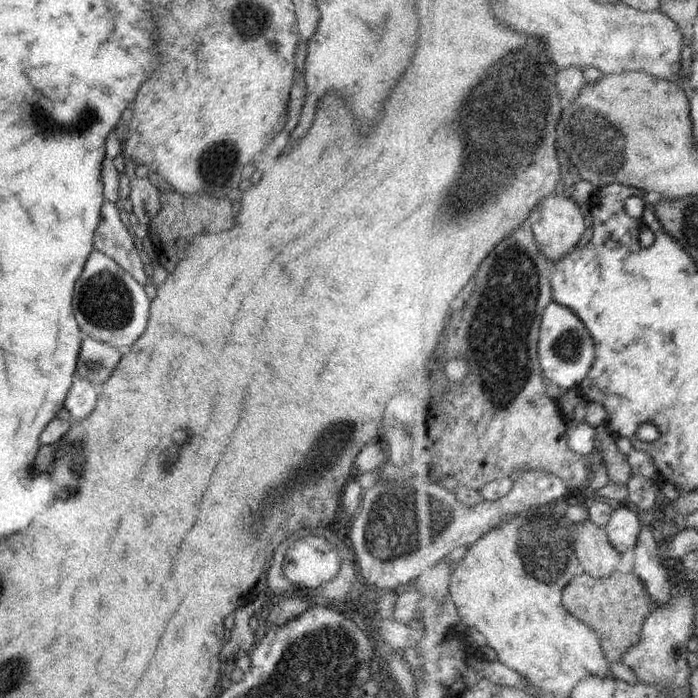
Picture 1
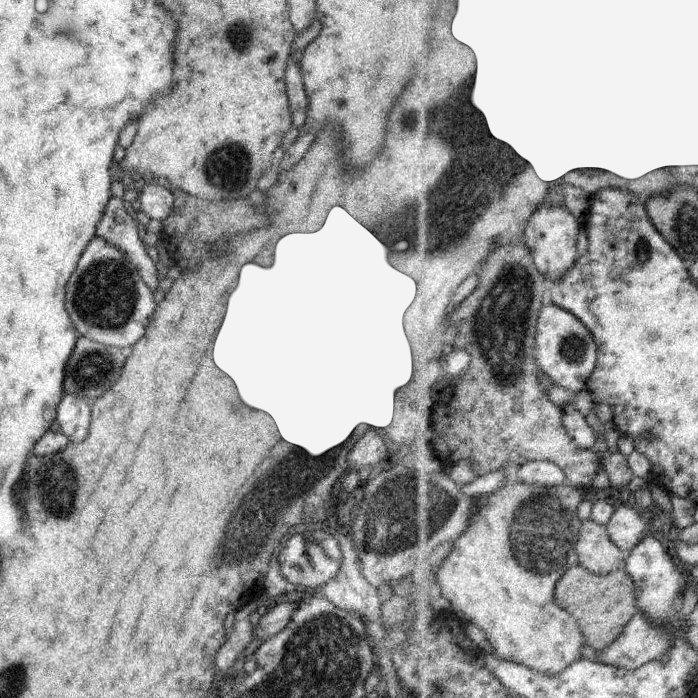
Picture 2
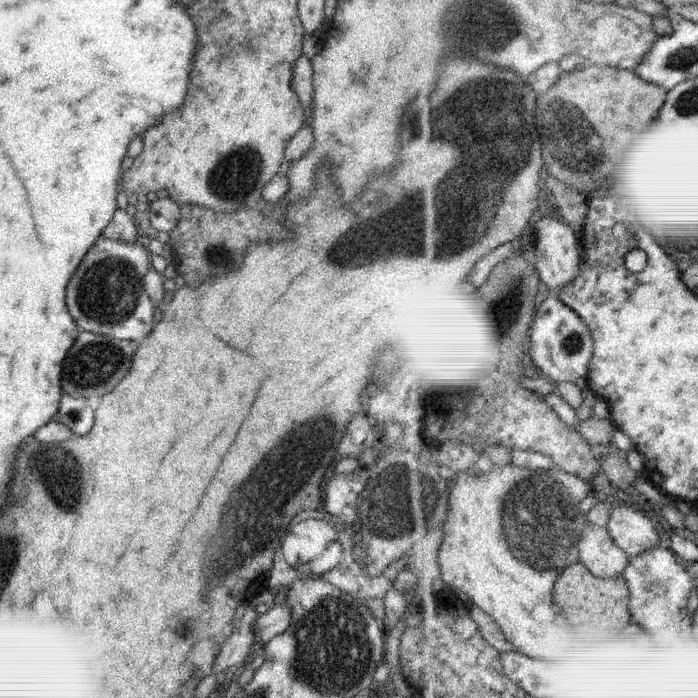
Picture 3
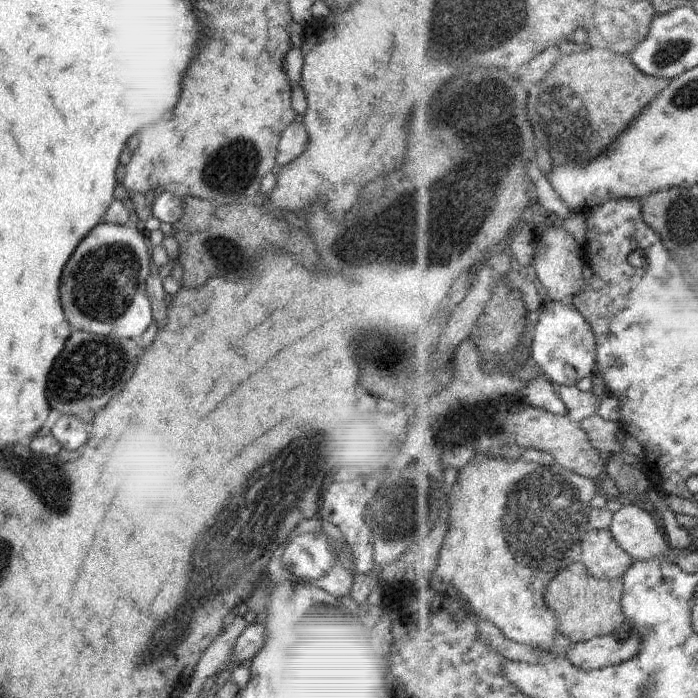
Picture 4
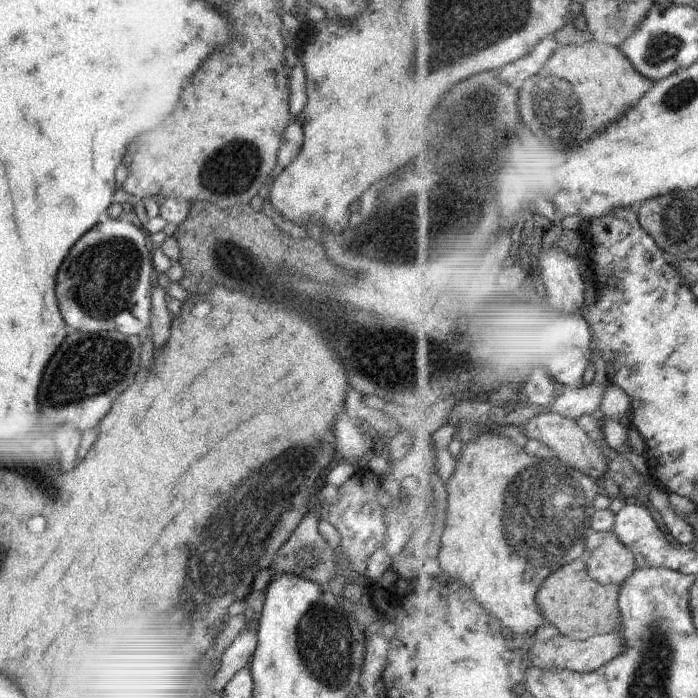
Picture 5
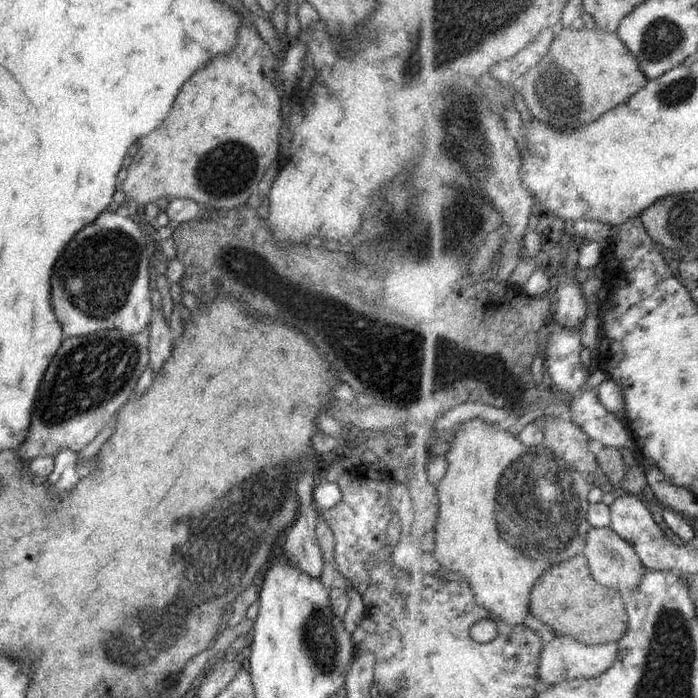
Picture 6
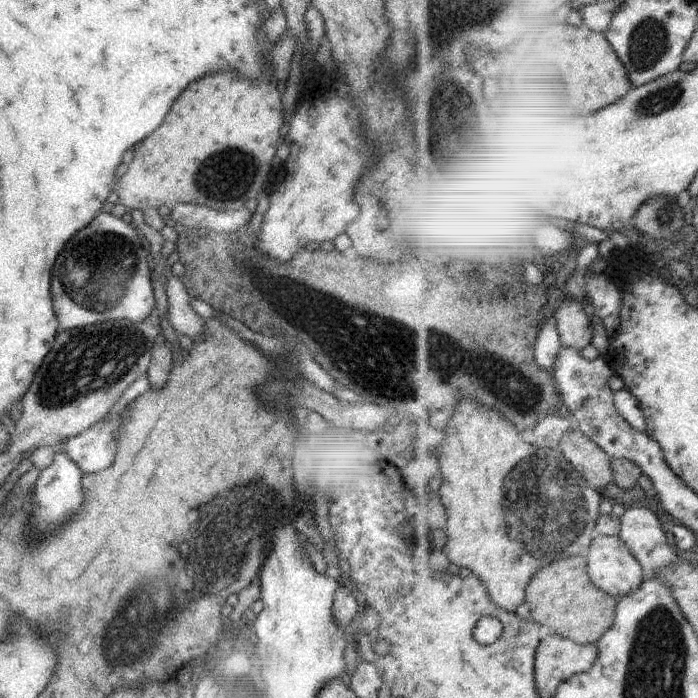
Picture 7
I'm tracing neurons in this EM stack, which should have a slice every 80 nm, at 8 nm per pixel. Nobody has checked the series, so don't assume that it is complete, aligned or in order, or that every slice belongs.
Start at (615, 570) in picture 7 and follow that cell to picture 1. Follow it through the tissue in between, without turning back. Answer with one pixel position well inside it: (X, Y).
(598, 557)

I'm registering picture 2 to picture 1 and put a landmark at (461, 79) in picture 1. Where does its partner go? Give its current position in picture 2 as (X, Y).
(456, 81)

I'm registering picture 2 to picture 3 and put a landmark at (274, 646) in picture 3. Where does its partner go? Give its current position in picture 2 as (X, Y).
(263, 656)

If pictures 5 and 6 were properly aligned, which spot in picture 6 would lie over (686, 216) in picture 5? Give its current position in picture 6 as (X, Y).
(694, 218)

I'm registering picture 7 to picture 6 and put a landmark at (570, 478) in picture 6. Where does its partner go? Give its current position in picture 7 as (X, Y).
(580, 485)

